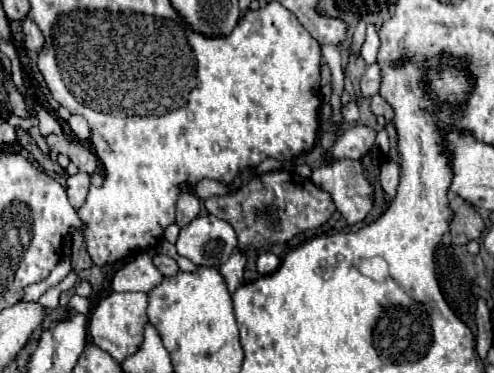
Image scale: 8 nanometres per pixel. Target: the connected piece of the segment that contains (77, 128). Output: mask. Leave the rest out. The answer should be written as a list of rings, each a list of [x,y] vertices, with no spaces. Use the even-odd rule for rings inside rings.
[[[70,116],[68,126],[70,126],[72,134],[74,134],[80,142],[86,142],[86,140],[90,138],[90,128],[88,128],[88,122],[86,122],[82,116]]]

